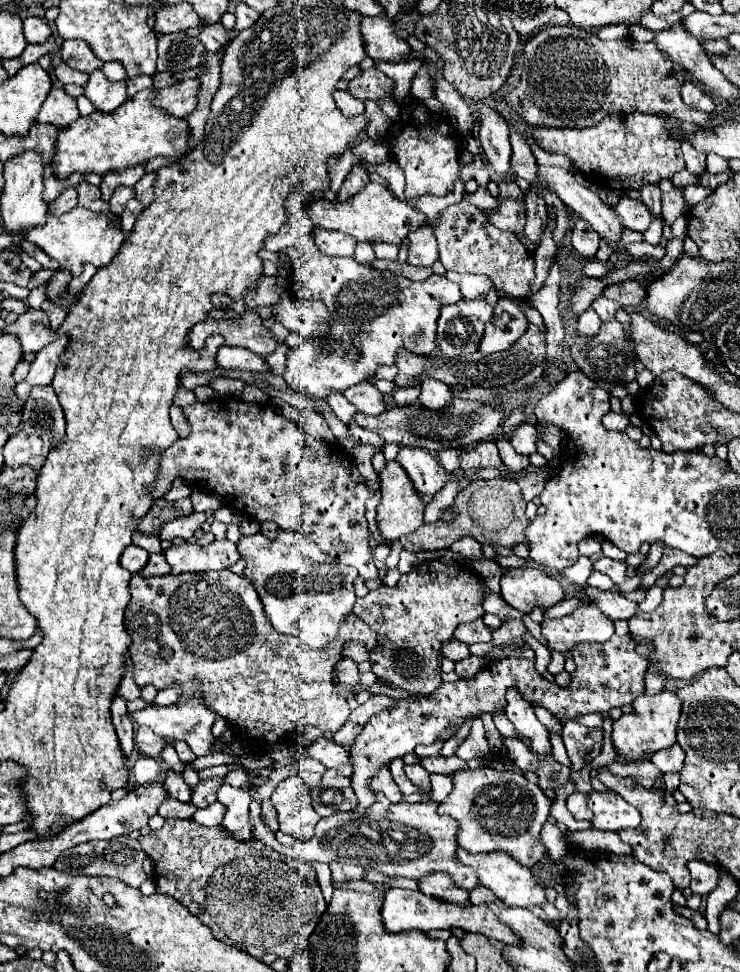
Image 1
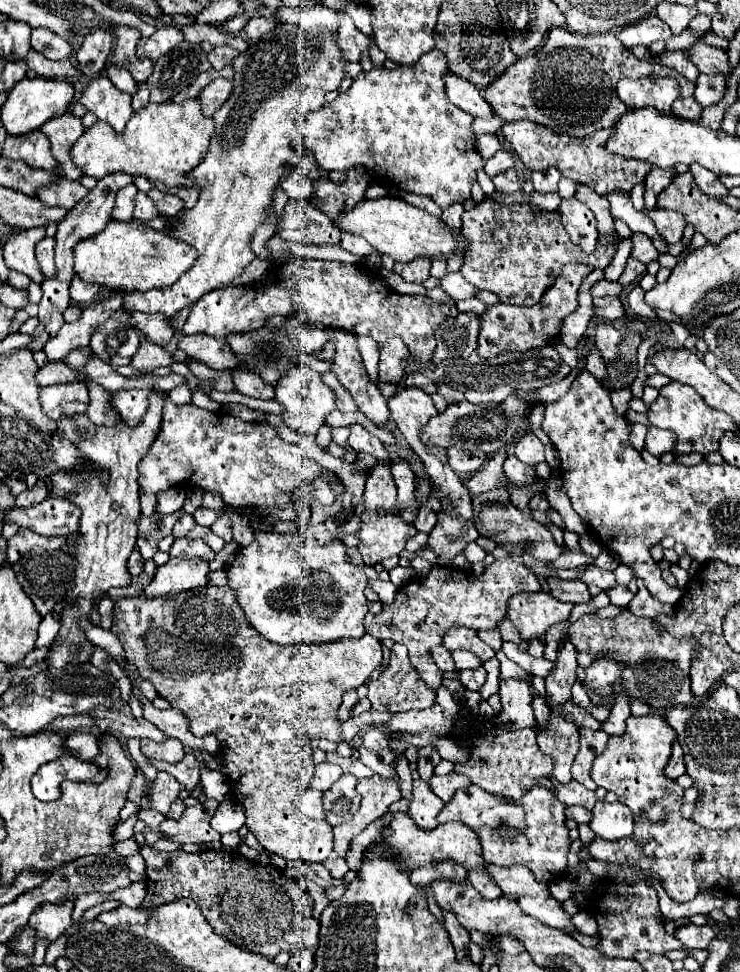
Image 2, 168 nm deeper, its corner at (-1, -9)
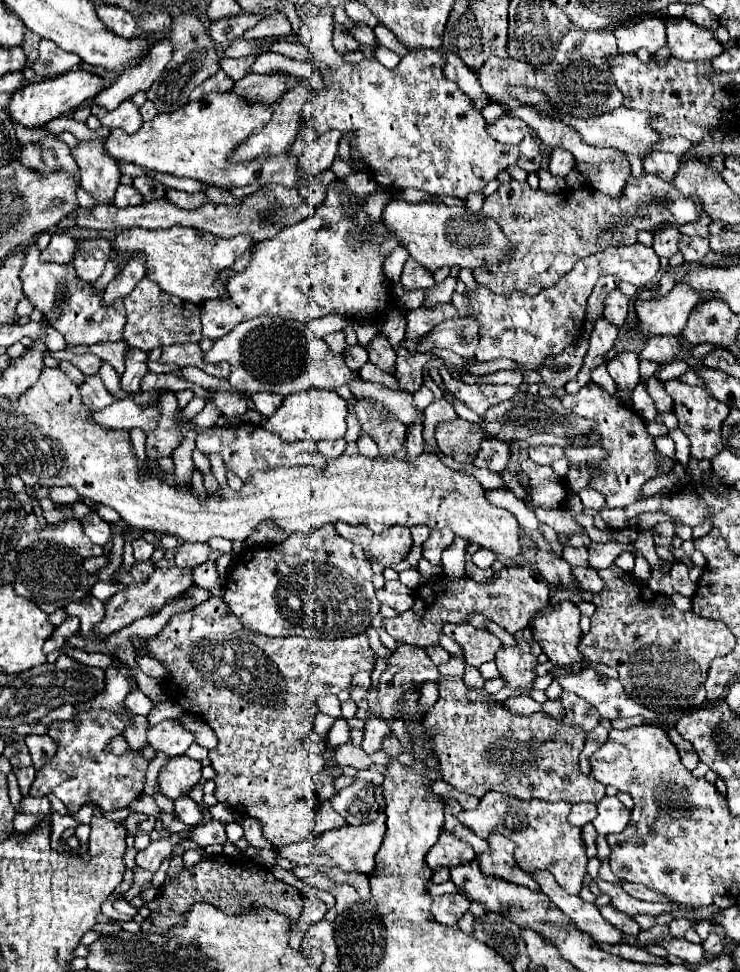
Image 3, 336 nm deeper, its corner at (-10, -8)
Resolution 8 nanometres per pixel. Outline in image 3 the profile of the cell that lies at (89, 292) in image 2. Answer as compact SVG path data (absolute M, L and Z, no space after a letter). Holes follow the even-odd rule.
M105 238L79 240L79 250L73 258L77 278L81 278L87 284L95 284L97 278L103 274L109 258L111 258L109 240Z

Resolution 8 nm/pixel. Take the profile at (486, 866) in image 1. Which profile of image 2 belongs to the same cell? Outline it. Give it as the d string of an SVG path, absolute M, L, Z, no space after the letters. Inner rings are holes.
M486 865L488 873L496 879L500 889L506 895L516 895L520 909L544 925L576 933L578 929L572 923L572 917L562 909L562 903L558 903L548 885L538 883L534 875L524 865L512 865L512 867L500 867L500 865Z

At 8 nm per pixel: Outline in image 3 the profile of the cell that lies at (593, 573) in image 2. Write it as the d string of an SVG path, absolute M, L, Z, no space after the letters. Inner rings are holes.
M573 568L573 574L577 576L581 588L589 588L595 594L601 592L603 586L605 586L603 578L599 576L599 572L595 568Z

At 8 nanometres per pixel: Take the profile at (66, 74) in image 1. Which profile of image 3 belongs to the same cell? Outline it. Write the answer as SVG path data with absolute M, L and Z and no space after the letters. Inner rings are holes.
M29 30L25 32L25 40L23 40L21 48L27 54L27 68L31 68L39 58L39 42L41 42L41 36L37 36L37 34L29 32Z

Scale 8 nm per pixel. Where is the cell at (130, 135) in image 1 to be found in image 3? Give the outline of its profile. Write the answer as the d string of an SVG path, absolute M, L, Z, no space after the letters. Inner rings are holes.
M209 92L195 102L187 102L177 112L157 114L153 120L143 122L143 126L135 134L127 134L119 128L111 130L105 138L105 150L117 162L137 164L147 170L165 172L179 178L193 178L203 184L221 186L227 190L245 184L283 184L287 188L295 188L297 160L301 158L301 152L305 152L305 148L317 138L317 134L313 134L313 130L305 126L301 126L301 136L297 138L297 144L285 156L265 156L253 160L251 164L227 162L233 148L239 146L253 132L259 132L269 122L269 118L271 106L267 104L251 106L231 92Z

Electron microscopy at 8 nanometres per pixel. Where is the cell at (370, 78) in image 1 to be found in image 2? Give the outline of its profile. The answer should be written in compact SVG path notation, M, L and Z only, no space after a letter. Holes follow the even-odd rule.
M438 49L424 53L416 65L398 65L396 69L374 67L368 73L362 71L352 79L352 87L342 91L332 103L308 113L298 125L298 131L306 147L312 149L318 165L326 171L348 171L352 165L362 165L374 181L384 177L402 191L428 195L442 209L452 203L464 203L470 199L472 181L486 159L476 149L476 133L472 129L474 117L450 105L444 93L444 71L446 57Z

